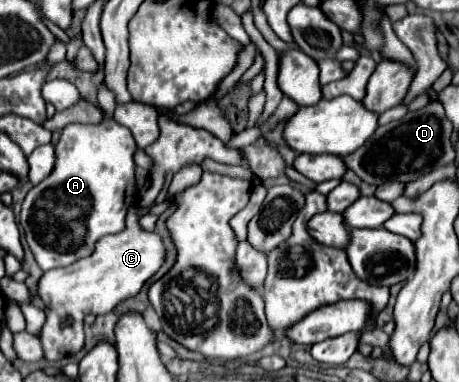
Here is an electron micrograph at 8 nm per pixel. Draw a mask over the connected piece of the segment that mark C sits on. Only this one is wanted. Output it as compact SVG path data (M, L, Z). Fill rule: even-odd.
M136 204L128 208L126 228L120 234L104 236L96 242L96 250L70 266L54 268L42 274L38 296L46 302L46 322L38 332L46 360L58 360L80 352L84 346L84 316L108 314L116 304L140 292L142 284L162 266L164 246L160 236L148 234L138 226Z

